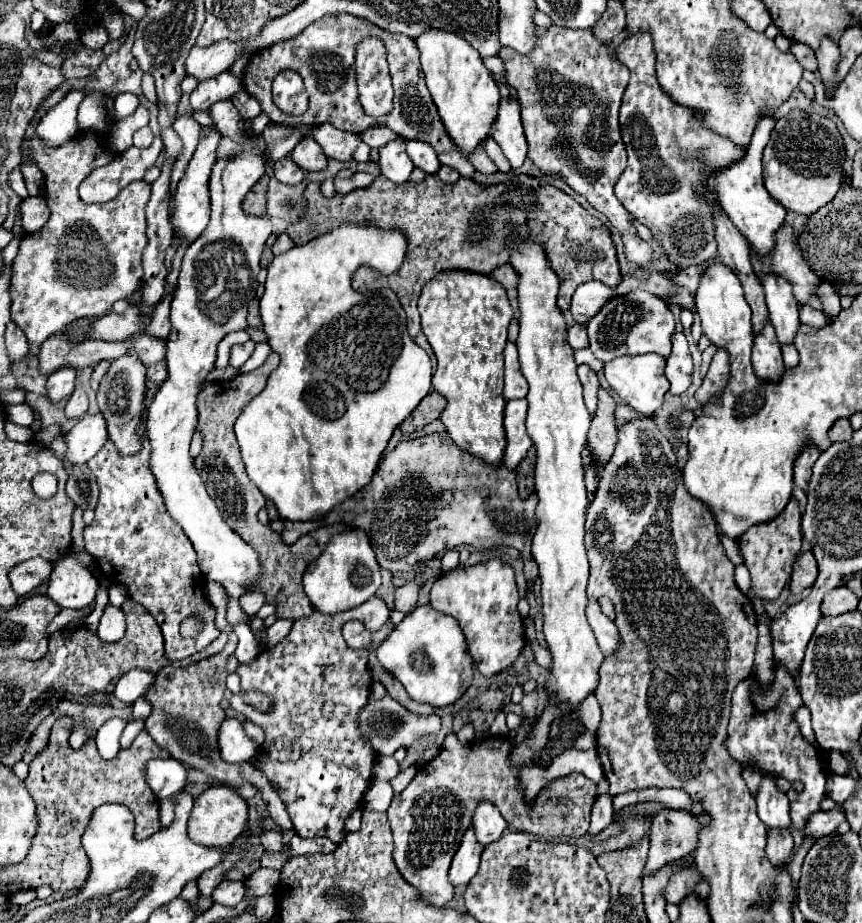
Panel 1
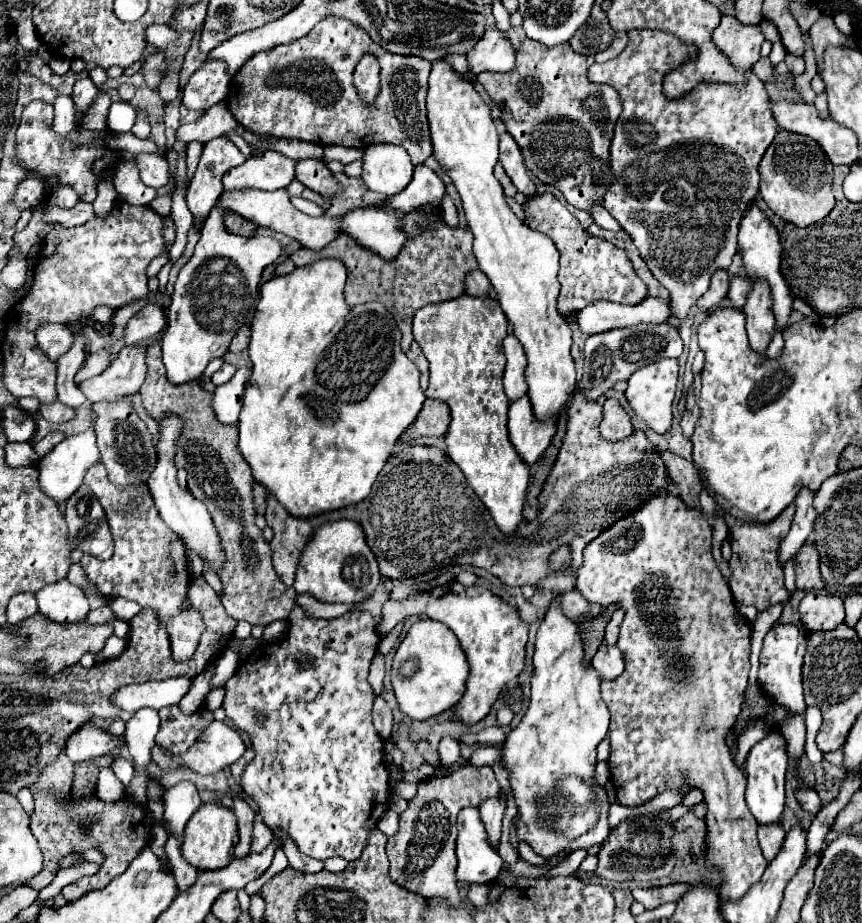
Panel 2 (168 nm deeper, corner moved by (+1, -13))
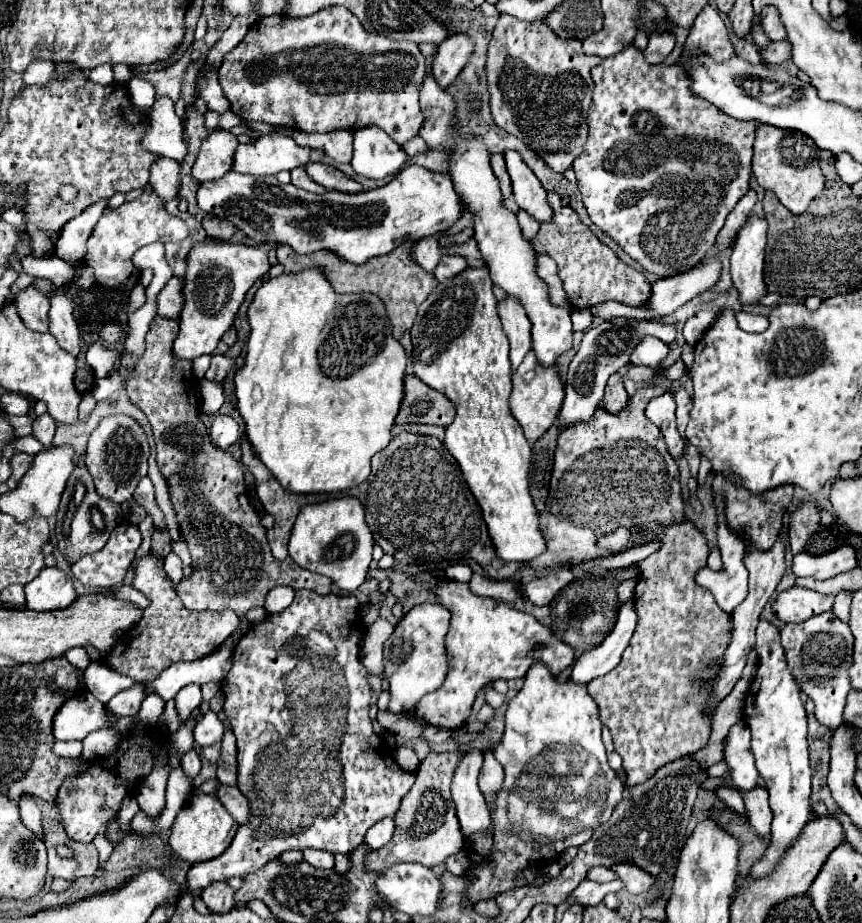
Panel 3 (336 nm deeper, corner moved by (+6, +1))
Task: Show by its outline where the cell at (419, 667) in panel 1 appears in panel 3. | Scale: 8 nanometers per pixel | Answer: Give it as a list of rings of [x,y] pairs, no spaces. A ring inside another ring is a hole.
[[[420,604],[414,606],[394,628],[392,636],[384,644],[384,666],[386,666],[386,678],[390,684],[390,712],[408,712],[412,710],[422,696],[438,690],[448,674],[448,652],[446,652],[446,634],[448,634],[448,620],[450,612],[440,604]]]

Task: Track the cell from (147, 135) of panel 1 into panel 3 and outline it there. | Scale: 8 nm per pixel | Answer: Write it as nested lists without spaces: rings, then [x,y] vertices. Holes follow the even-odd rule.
[[[156,158],[154,166],[150,166],[150,184],[154,192],[168,202],[170,198],[178,196],[180,190],[180,166],[172,158]]]

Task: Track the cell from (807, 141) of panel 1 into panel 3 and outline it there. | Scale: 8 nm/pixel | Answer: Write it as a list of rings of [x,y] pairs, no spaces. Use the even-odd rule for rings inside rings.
[[[760,124],[754,142],[752,174],[756,176],[758,184],[764,190],[774,192],[776,198],[792,214],[804,214],[810,202],[818,198],[818,194],[822,194],[824,190],[824,178],[818,166],[818,154],[820,154],[818,146],[814,146],[814,140],[810,140],[806,134],[794,130],[778,130],[776,126]]]

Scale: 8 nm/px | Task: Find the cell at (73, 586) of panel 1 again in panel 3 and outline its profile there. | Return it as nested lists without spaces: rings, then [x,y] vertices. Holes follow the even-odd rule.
[[[42,568],[42,572],[24,586],[24,592],[26,606],[36,612],[66,608],[78,596],[72,578],[60,568]]]

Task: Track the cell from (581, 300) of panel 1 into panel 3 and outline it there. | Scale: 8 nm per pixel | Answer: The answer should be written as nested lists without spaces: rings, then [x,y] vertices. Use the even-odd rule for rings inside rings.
[[[708,256],[704,258],[704,262],[700,262],[700,266],[692,268],[690,272],[686,274],[678,274],[678,276],[670,276],[670,278],[660,278],[652,284],[652,292],[650,292],[650,302],[646,302],[646,306],[640,306],[640,308],[634,308],[634,306],[622,306],[620,302],[602,302],[598,306],[592,306],[590,312],[592,316],[598,316],[602,320],[612,320],[612,318],[618,318],[618,316],[624,316],[624,318],[662,318],[666,314],[672,314],[676,308],[680,308],[684,302],[692,300],[694,296],[702,294],[704,290],[708,290],[716,280],[720,278],[720,260],[718,256]]]

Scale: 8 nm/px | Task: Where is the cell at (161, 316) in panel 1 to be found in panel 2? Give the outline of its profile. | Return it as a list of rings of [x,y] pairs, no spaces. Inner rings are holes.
[[[123,346],[113,364],[99,376],[85,380],[79,388],[93,402],[115,400],[125,394],[135,394],[145,380],[145,350],[139,346]]]

